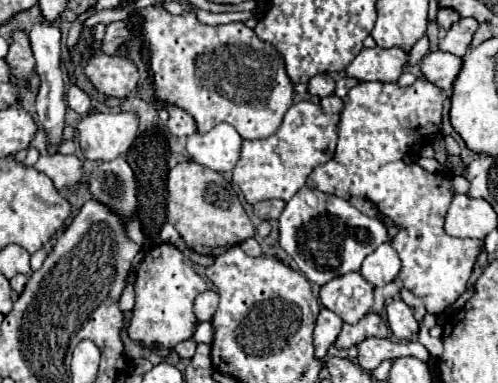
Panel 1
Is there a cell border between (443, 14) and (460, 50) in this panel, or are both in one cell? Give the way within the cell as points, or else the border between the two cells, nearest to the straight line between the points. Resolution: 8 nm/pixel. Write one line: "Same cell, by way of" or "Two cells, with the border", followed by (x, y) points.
Two cells, with the border (444, 32), (448, 32), (450, 30), (450, 27), (452, 27), (454, 23), (457, 23), (461, 18)

